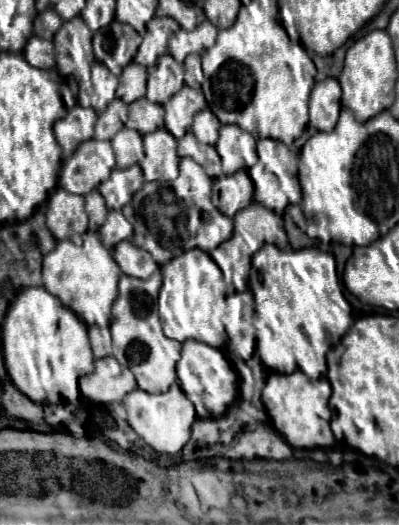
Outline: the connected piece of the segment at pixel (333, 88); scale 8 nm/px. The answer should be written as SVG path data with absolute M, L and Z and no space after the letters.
M336 78L316 82L310 94L310 126L322 132L332 132L340 114L340 84Z

